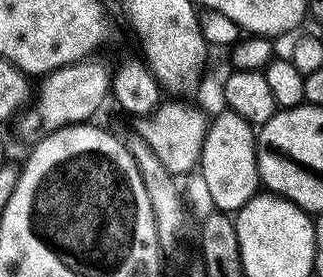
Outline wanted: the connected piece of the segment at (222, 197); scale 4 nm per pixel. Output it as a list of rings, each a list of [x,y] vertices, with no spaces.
[[[223,112],[219,119],[212,121],[204,142],[201,173],[211,197],[212,207],[230,216],[238,215],[254,198],[260,197],[259,148],[256,127],[250,126],[241,116]]]

